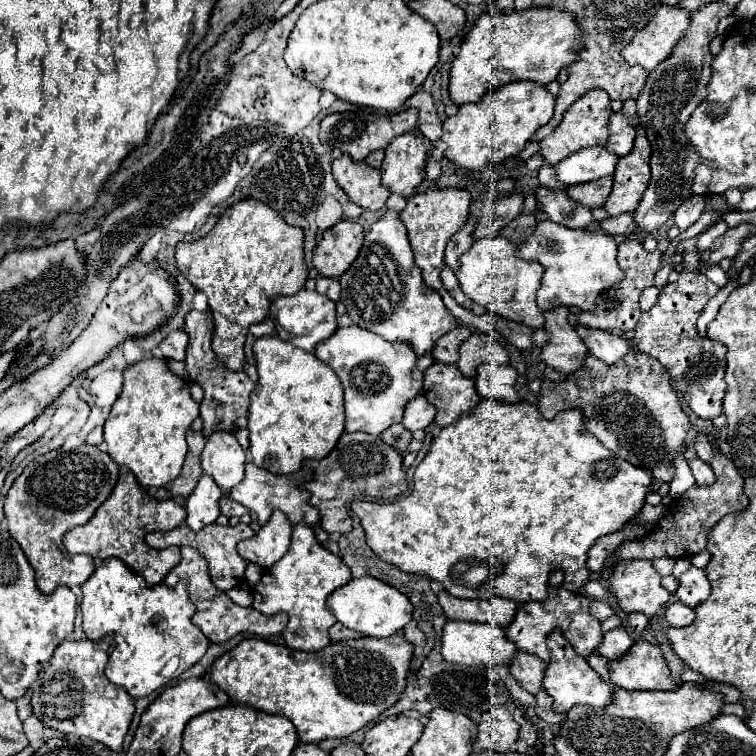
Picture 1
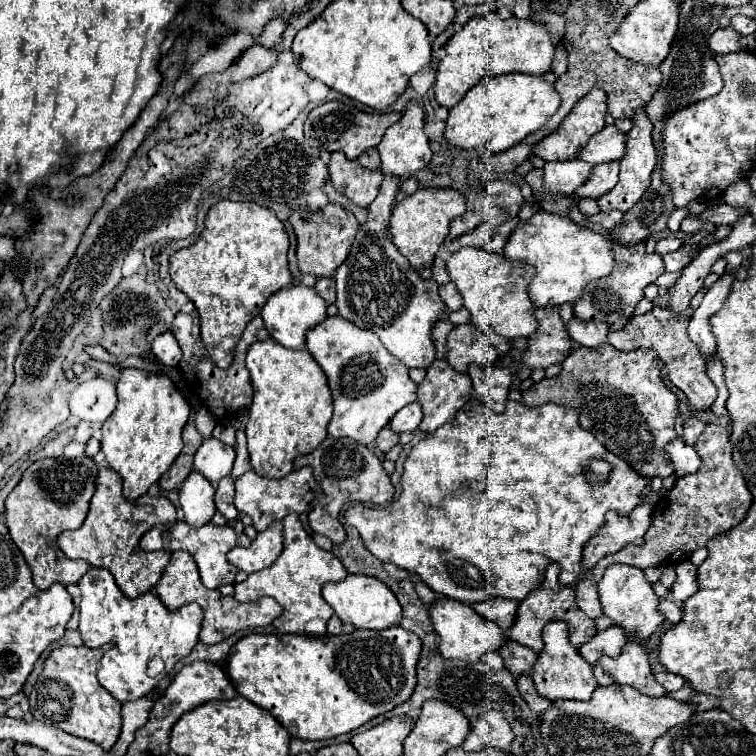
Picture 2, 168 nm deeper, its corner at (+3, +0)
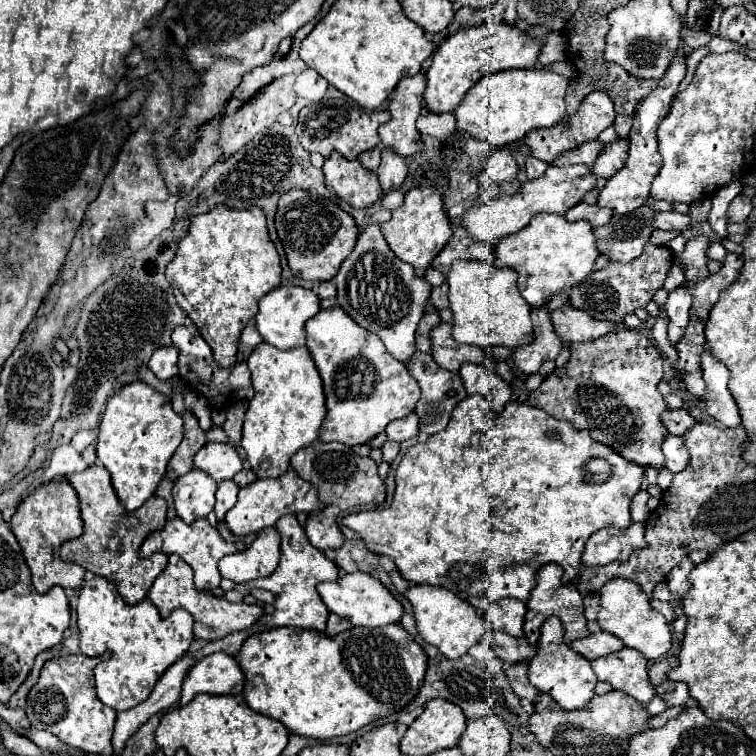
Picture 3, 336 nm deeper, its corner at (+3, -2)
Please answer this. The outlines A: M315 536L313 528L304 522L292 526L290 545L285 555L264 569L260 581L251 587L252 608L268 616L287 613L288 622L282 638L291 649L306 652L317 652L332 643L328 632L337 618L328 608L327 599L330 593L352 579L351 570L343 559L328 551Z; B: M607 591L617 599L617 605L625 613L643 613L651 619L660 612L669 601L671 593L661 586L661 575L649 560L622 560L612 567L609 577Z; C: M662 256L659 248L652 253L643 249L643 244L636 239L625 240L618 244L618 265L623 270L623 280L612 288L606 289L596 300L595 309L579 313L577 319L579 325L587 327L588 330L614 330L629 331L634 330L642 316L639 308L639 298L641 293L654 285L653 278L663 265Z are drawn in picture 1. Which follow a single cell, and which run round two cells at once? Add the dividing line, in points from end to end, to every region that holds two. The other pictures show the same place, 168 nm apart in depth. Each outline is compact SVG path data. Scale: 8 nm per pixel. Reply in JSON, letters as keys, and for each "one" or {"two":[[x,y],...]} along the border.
{"A":"one","B":"one","C":"one"}

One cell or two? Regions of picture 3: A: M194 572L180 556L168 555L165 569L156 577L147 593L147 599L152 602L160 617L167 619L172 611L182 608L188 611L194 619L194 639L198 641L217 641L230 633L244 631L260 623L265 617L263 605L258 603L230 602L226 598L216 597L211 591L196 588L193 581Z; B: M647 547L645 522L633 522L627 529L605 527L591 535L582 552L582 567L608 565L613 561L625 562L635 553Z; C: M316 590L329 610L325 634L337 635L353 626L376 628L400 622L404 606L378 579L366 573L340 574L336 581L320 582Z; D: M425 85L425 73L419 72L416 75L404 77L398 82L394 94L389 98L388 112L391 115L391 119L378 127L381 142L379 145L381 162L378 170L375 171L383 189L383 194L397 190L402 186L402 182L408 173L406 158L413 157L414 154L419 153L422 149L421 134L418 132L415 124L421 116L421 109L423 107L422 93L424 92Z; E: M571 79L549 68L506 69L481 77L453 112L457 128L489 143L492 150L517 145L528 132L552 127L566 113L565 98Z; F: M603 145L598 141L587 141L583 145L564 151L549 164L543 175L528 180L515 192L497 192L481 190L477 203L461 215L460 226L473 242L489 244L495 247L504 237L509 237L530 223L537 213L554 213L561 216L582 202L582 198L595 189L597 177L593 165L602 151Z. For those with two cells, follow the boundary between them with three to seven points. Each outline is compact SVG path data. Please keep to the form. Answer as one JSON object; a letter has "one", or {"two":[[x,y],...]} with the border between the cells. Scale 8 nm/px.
{"A":"one","B":"one","C":{"two":[[329,612],[334,612],[341,618],[345,618],[352,626]]},"D":{"two":[[380,145],[389,146],[405,158]]},"E":"one","F":{"two":[[552,164],[563,166],[565,164],[582,163],[591,167]]}}

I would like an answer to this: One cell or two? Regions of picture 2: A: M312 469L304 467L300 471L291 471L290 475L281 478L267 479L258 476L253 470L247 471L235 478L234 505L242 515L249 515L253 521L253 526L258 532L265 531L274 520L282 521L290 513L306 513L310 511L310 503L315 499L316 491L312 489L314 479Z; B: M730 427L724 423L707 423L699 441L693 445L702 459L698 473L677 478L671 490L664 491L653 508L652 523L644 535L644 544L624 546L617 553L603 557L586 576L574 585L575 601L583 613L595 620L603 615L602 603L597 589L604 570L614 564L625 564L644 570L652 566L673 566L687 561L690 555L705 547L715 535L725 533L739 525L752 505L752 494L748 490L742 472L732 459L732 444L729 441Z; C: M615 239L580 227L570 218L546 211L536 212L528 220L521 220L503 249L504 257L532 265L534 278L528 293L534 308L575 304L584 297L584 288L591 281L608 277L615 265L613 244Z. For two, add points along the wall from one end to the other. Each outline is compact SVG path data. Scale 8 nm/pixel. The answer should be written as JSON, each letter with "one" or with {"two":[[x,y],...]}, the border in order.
{"A":"one","B":"one","C":"one"}

